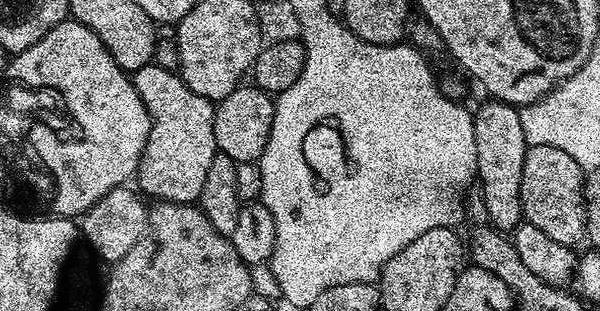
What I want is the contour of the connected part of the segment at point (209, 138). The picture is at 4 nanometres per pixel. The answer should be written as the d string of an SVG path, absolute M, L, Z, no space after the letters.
M154 62L132 72L131 78L151 121L147 145L137 166L136 186L153 201L196 204L203 193L207 169L219 154L213 124L214 104L199 97L199 93L191 93L178 72L163 69Z

